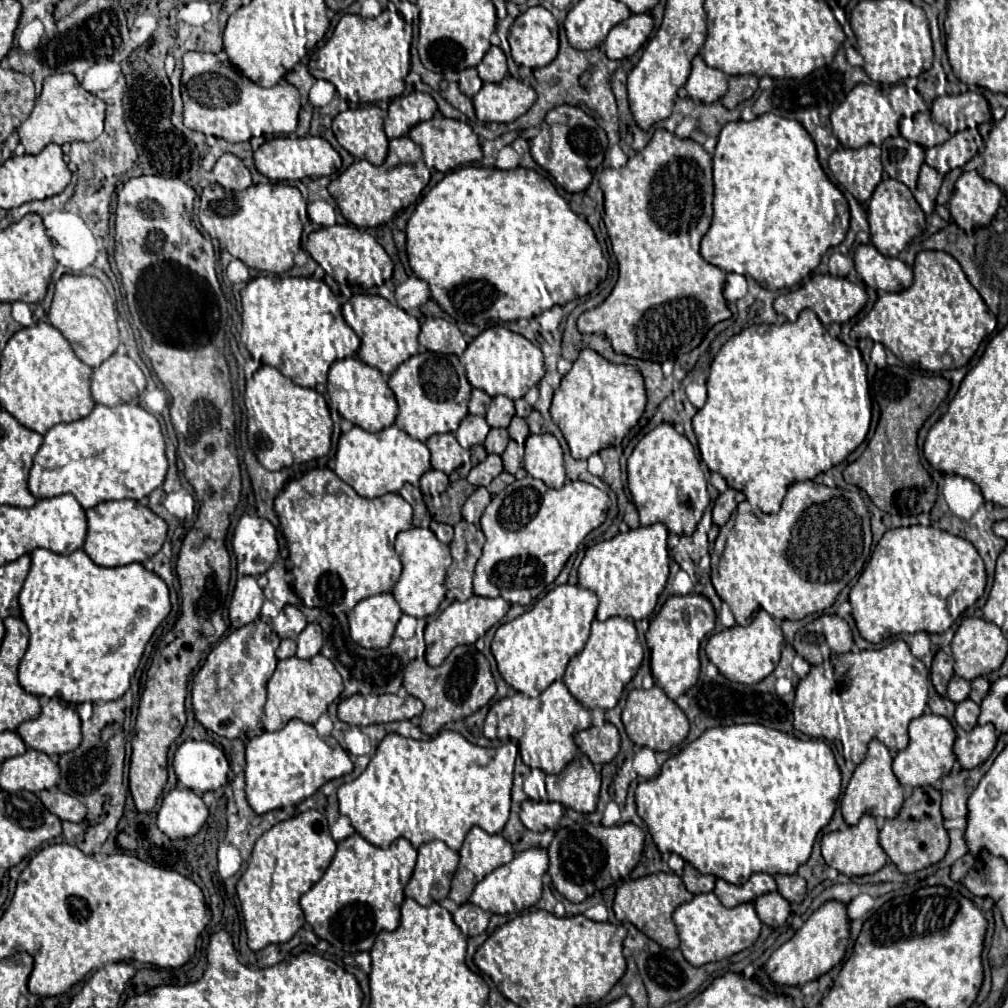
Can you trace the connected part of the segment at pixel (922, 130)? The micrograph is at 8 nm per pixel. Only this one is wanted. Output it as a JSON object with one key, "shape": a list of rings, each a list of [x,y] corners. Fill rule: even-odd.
{"shape":[[[919,112],[911,118],[903,118],[899,122],[899,130],[907,140],[913,140],[915,144],[921,144],[923,148],[943,144],[951,138],[947,128],[943,128],[929,114],[923,114],[923,112]]]}

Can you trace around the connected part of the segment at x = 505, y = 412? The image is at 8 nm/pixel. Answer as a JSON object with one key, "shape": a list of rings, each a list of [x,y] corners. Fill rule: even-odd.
{"shape":[[[495,396],[485,414],[489,426],[495,426],[495,428],[507,428],[513,416],[515,416],[513,400],[509,400],[507,396]]]}

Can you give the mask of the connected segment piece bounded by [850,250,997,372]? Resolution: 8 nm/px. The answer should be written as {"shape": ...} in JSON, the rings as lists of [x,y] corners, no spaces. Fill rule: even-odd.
{"shape":[[[921,250],[915,258],[913,272],[915,272],[915,280],[907,290],[881,294],[877,298],[871,312],[852,327],[851,338],[855,340],[869,338],[873,342],[879,342],[885,348],[889,348],[905,364],[917,364],[919,368],[927,372],[941,372],[941,370],[965,366],[977,352],[979,344],[995,330],[996,316],[981,300],[979,292],[969,284],[957,260],[953,260],[953,256],[949,256],[947,252]]]}

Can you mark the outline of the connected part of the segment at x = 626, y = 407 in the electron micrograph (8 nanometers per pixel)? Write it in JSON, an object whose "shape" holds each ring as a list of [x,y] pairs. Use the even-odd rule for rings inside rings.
{"shape":[[[585,348],[579,352],[573,368],[561,378],[549,412],[565,436],[571,456],[579,460],[589,458],[603,448],[619,446],[627,432],[639,422],[645,402],[643,376],[635,366],[609,362],[599,352]]]}

